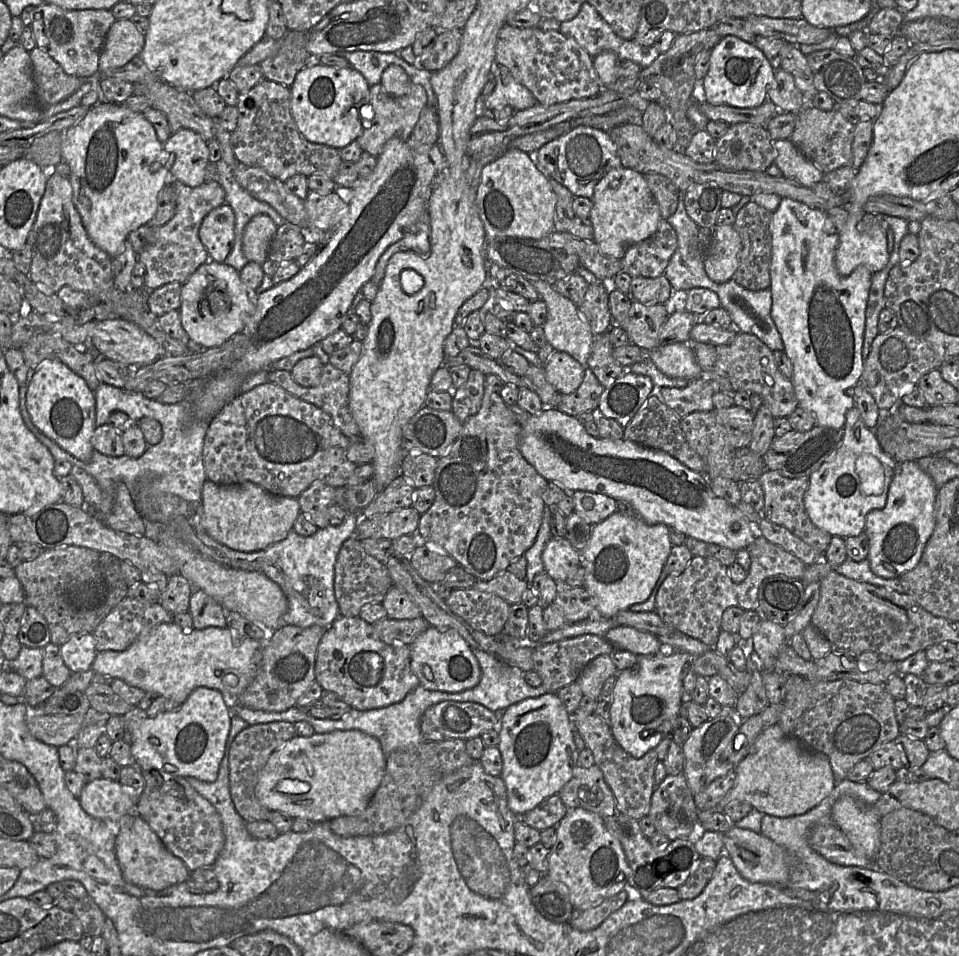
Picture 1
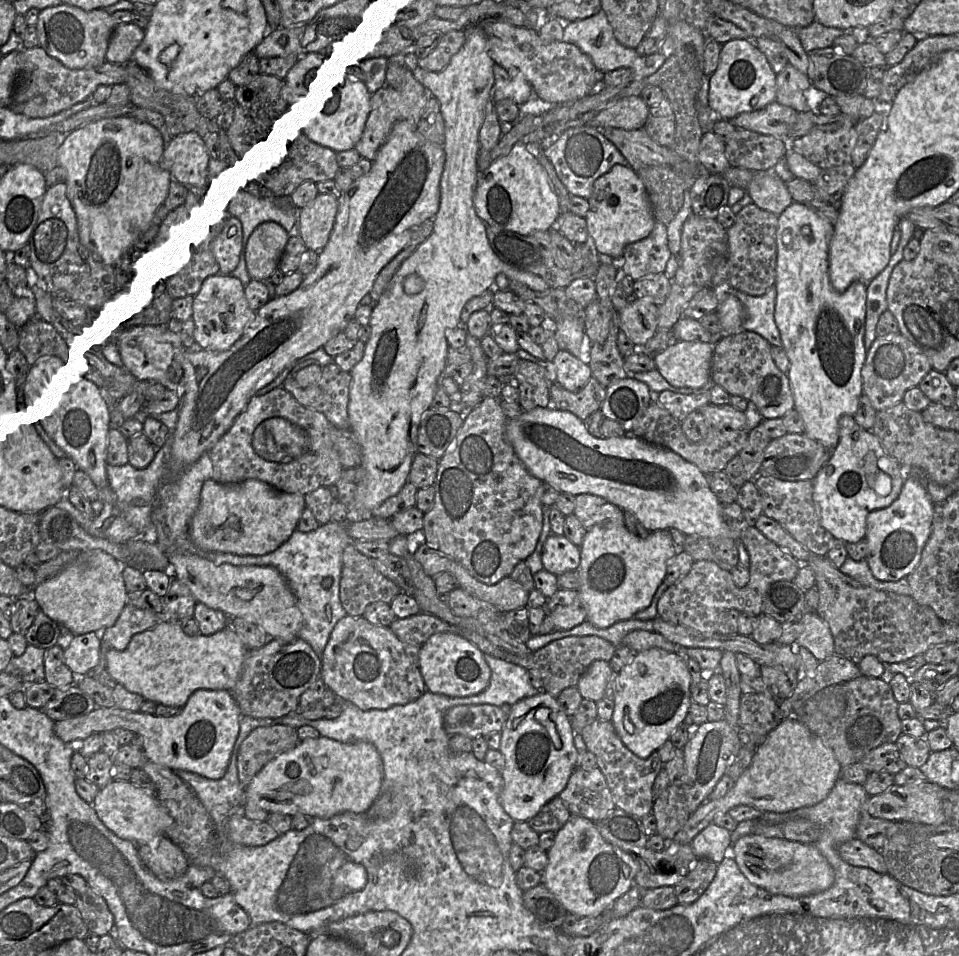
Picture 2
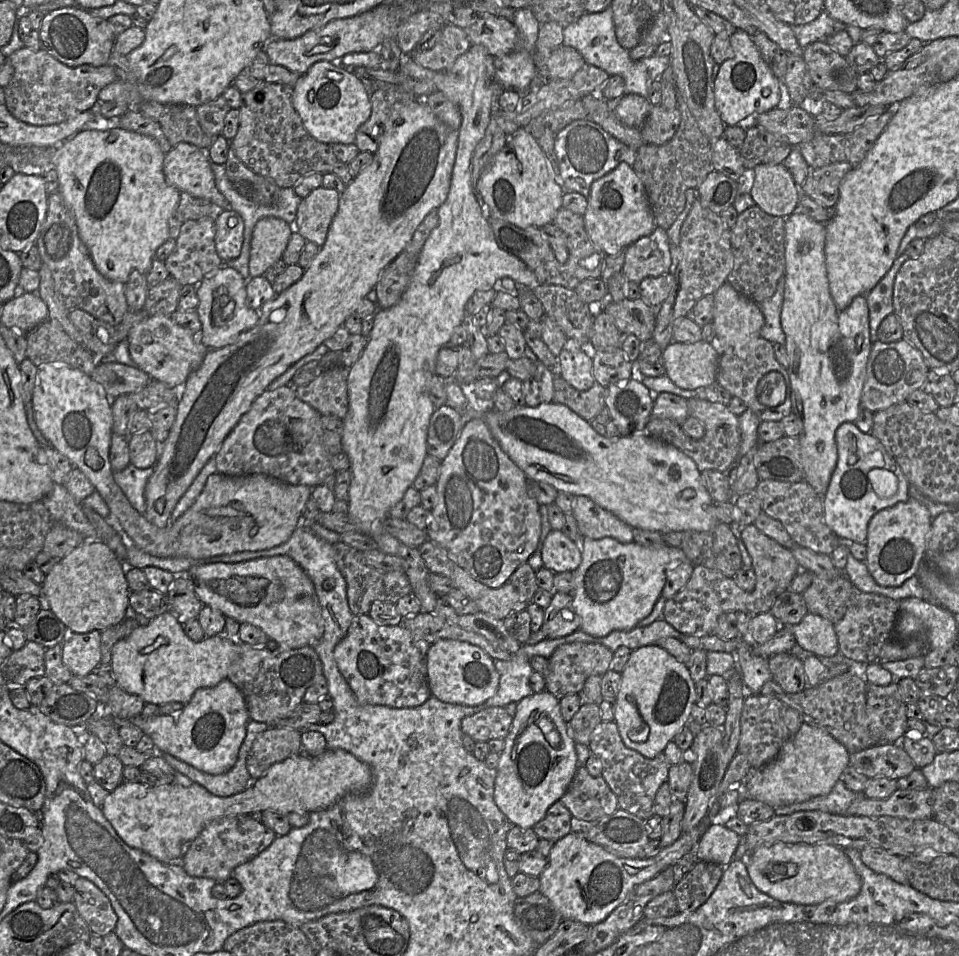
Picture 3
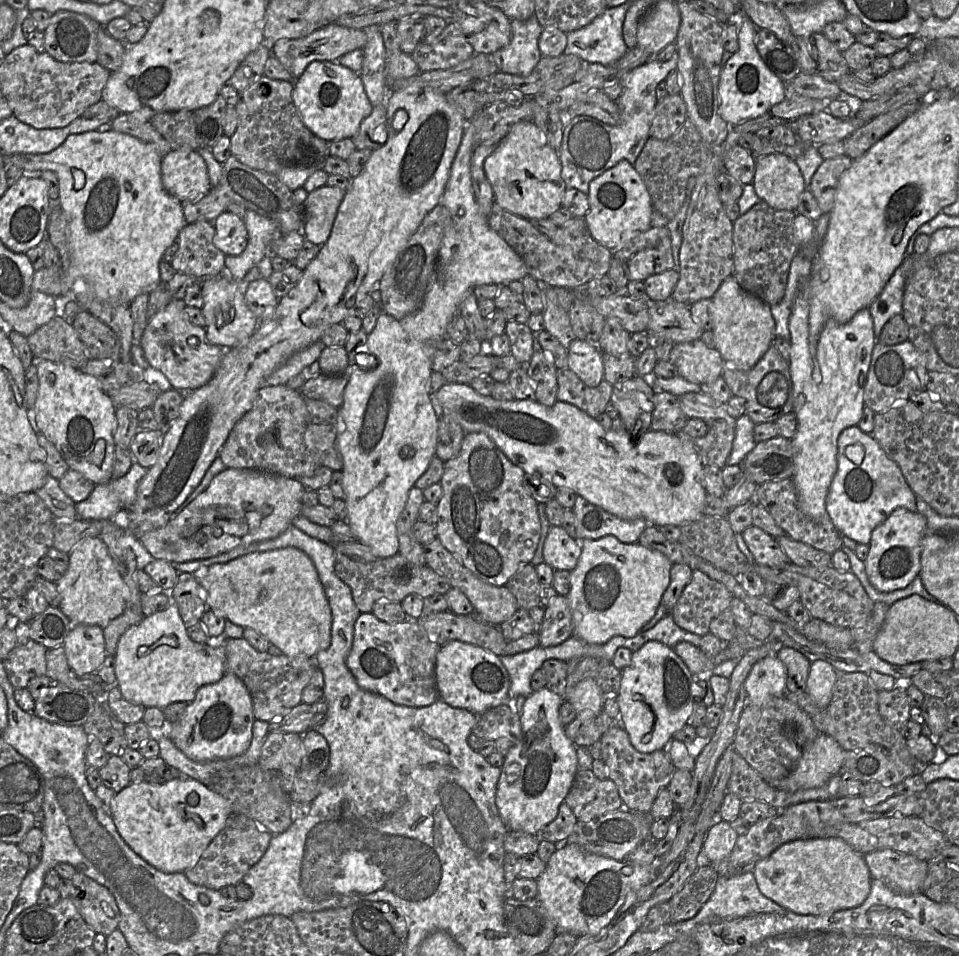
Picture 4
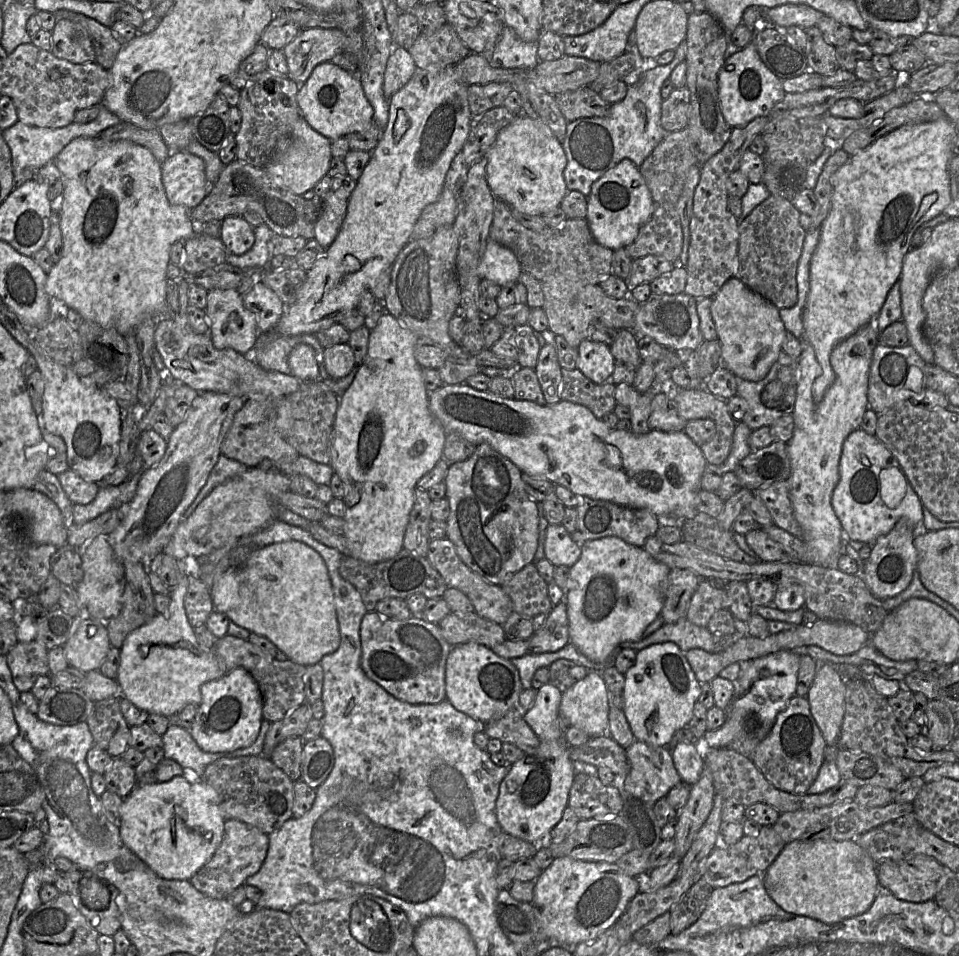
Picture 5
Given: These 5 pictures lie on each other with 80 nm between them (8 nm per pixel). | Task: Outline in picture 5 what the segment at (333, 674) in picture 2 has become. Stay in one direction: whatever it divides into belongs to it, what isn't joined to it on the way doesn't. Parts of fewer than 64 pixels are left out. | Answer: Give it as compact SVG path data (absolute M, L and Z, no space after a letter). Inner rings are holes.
M375 611L368 612L361 622L360 640L362 670L369 679L381 686L390 695L413 705L437 704L446 700L446 661L453 646L445 640L437 623L430 623L419 617L392 620Z

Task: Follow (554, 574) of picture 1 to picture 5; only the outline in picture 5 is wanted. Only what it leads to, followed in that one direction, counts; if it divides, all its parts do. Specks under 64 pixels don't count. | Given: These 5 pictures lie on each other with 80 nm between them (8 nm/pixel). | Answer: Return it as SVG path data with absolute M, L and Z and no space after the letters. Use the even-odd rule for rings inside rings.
M549 524L546 529L544 555L555 567L571 568L581 555L581 546L573 541L562 524Z

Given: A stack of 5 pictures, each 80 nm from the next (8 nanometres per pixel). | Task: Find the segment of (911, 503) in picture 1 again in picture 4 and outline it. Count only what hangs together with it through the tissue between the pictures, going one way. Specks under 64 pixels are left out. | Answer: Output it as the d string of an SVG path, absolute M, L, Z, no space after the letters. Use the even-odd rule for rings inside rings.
M905 508L893 511L871 535L868 557L864 561L870 583L886 593L907 587L920 573L922 540L926 534L927 523L922 514Z

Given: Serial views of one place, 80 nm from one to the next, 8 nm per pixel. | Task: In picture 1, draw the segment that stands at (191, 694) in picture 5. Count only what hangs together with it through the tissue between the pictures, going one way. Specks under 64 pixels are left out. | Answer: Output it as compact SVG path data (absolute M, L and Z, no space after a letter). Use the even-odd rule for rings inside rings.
M174 622L161 623L152 627L124 651L98 652L92 664L92 670L138 687L145 692L169 698L183 704L193 690L207 687L220 691L229 708L237 705L238 696L252 681L261 660L263 645L261 641L240 636L228 627L207 627L204 629L185 630Z

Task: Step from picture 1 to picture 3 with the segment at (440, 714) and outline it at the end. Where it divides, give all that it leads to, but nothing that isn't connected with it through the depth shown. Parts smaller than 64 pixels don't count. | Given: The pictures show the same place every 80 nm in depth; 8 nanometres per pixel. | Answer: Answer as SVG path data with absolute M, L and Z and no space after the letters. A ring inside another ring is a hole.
M492 706L467 716L461 721L461 730L476 741L505 739L513 722L513 716L505 707Z

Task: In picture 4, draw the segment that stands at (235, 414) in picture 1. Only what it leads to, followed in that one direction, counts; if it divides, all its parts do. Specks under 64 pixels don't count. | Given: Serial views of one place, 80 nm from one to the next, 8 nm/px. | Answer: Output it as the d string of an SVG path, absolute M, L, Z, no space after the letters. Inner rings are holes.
M287 385L264 386L258 391L251 409L232 428L218 457L226 468L261 470L292 479L311 477L322 465L314 459L304 442L306 427L307 407L299 390Z

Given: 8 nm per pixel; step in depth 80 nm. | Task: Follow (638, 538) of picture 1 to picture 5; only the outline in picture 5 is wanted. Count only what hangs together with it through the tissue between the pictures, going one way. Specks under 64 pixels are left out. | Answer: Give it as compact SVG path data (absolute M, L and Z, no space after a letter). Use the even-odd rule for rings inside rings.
M607 536L586 541L581 555L570 568L563 602L567 607L569 640L588 659L604 664L613 650L622 642L637 642L643 632L660 616L671 569L654 559L643 547L626 543L619 537Z

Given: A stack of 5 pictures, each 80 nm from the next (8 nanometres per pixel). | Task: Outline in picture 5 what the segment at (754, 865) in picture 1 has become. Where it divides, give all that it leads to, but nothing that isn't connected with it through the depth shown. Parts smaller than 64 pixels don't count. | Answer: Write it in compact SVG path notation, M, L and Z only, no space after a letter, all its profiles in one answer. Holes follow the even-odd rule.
M796 840L784 849L763 874L765 889L783 910L825 923L837 923L865 913L881 890L876 864L854 840Z

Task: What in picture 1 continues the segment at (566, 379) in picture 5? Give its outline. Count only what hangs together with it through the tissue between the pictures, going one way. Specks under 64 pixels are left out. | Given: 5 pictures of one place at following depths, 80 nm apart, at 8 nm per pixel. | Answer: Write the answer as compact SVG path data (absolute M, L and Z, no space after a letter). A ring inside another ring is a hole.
M585 366L581 385L571 394L558 394L557 409L570 416L597 412L604 387L593 372Z

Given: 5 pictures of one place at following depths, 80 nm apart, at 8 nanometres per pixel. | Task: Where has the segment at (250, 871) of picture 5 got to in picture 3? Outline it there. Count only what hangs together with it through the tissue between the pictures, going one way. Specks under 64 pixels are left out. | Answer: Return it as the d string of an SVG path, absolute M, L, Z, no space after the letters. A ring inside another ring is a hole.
M249 814L216 819L193 841L182 845L182 866L190 876L212 878L222 884L232 877L232 872L238 865L252 860L271 845L276 837L270 828Z

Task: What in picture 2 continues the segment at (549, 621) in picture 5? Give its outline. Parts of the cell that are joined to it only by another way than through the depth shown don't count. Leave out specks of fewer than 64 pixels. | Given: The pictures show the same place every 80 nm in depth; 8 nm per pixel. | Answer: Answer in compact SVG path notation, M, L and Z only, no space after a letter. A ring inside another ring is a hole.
M558 589L545 605L555 630L569 630L587 620L578 590Z

